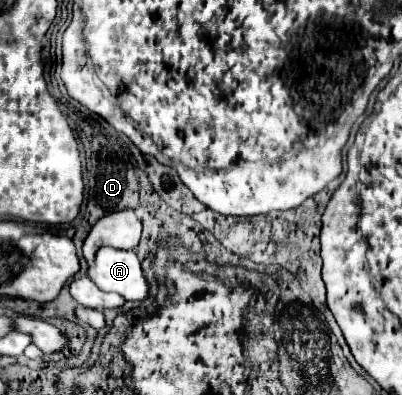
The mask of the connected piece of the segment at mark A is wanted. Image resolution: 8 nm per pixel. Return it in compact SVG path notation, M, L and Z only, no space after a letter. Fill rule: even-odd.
M110 246L100 248L88 276L100 290L116 292L130 302L142 302L150 294L150 284L134 250L118 250Z

